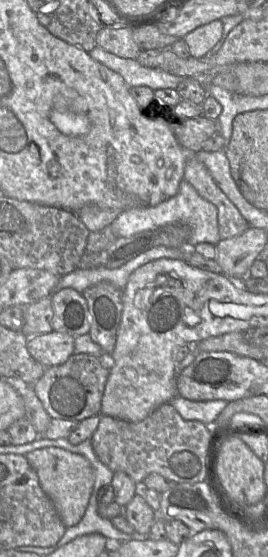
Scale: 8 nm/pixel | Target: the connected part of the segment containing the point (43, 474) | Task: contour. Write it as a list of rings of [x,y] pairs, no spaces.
[[[58,447],[36,449],[25,455],[36,472],[41,488],[51,499],[59,516],[68,528],[83,518],[95,481],[94,468],[83,456]]]

